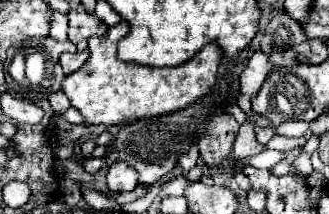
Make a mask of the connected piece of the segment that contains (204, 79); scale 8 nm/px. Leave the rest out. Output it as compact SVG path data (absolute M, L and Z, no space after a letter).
M126 21L114 25L108 29L104 37L90 37L90 57L88 61L74 73L70 73L64 83L62 91L68 95L70 103L86 117L86 125L122 125L130 123L140 117L154 117L164 115L170 111L178 111L180 107L186 107L194 103L194 99L200 99L210 91L218 77L218 67L222 59L222 49L218 43L204 45L190 61L172 67L172 73L168 67L154 69L148 65L138 63L124 63L118 59L116 43L128 35L130 25Z

